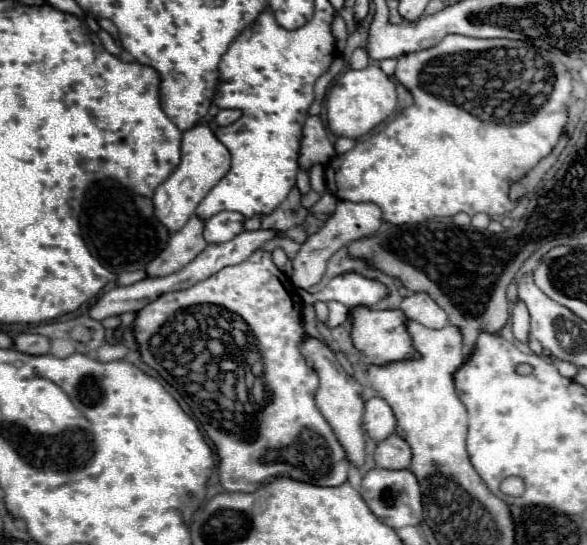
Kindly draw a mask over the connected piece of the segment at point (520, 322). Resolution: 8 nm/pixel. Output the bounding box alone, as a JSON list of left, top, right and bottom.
[512,301,530,343]

